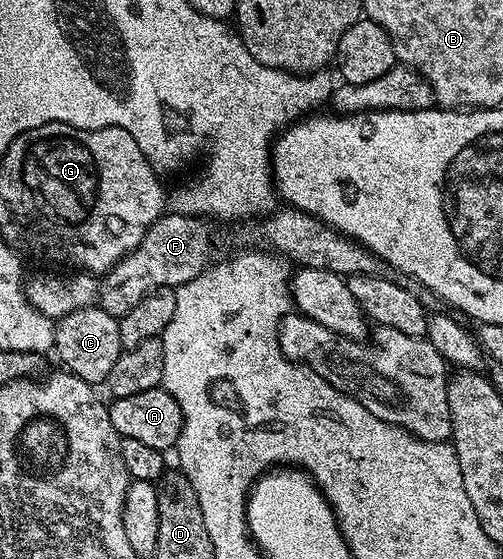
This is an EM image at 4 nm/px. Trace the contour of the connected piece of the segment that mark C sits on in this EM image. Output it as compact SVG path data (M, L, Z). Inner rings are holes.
M92 306L73 310L60 316L55 325L54 355L59 355L59 360L63 363L60 365L66 371L72 372L89 385L102 385L109 378L109 370L113 370L117 358L124 351L119 321L104 308Z

